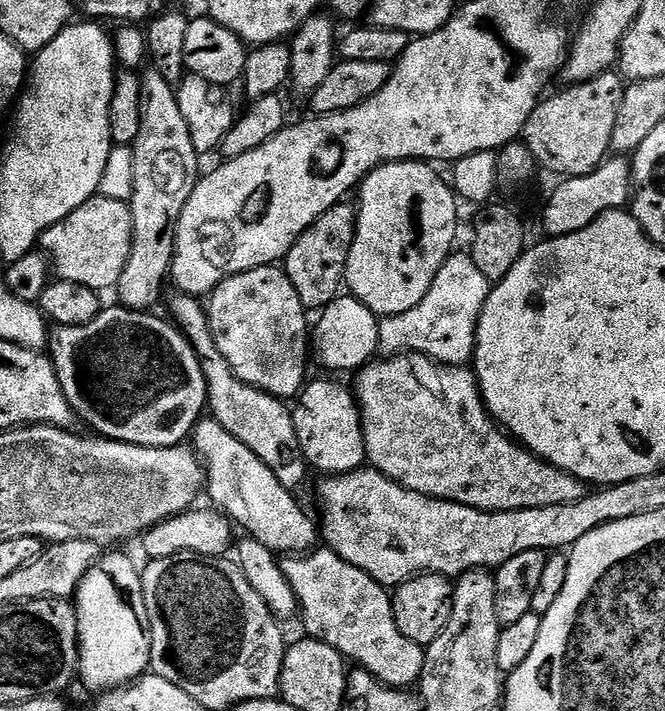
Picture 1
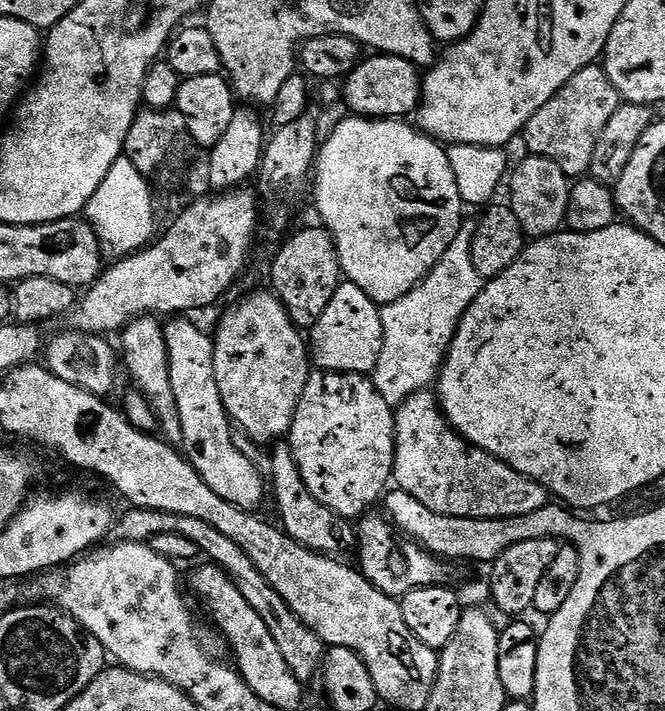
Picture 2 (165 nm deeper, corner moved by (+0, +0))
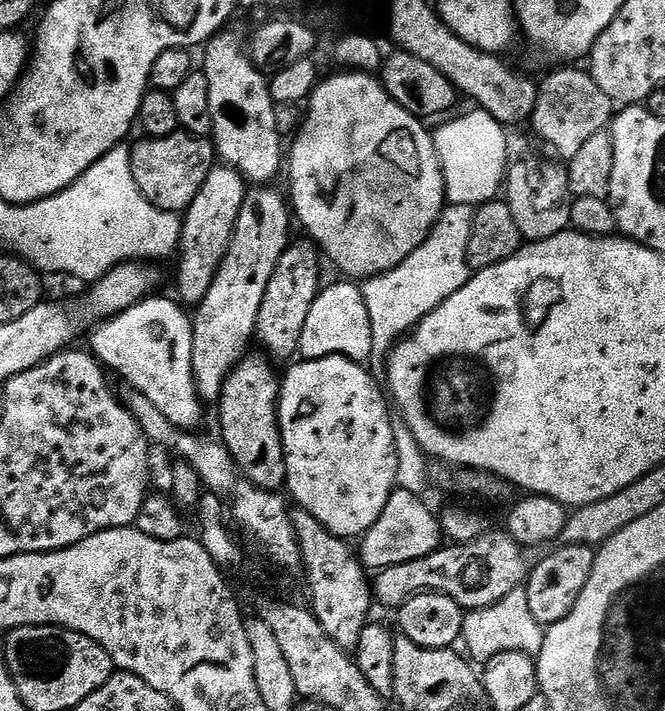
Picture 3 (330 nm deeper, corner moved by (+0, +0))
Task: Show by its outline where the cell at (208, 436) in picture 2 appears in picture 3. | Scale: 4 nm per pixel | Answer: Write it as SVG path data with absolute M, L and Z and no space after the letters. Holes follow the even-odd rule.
M153 294L148 299L130 306L117 316L103 321L91 329L90 351L109 373L121 376L131 391L141 392L157 410L174 426L185 430L196 430L206 411L194 382L194 342L192 341L192 316L175 299L167 300L161 294Z

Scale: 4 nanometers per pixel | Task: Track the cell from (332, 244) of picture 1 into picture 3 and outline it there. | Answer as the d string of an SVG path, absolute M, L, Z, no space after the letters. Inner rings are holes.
M292 242L282 254L282 258L278 258L278 266L274 266L270 286L266 286L266 298L262 298L262 310L258 310L255 334L258 344L260 340L261 346L265 348L263 351L273 361L288 359L291 361L293 359L291 356L296 356L300 351L306 318L309 317L310 308L322 289L320 260L322 261L321 253L311 243Z

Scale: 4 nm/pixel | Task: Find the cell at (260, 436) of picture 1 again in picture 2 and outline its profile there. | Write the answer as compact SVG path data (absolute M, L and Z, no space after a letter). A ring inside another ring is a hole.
M277 443L271 452L270 496L272 492L273 498L276 499L276 508L280 511L278 524L282 531L290 538L294 538L294 542L306 546L312 552L320 552L323 556L340 558L345 555L343 552L348 552L351 548L353 551L358 540L353 525L351 528L348 525L351 523L345 517L337 516L329 508L322 506L322 502L318 502L318 498L314 498L314 494L306 490L306 482L302 482L302 474L298 470L298 464L294 462L291 444Z

